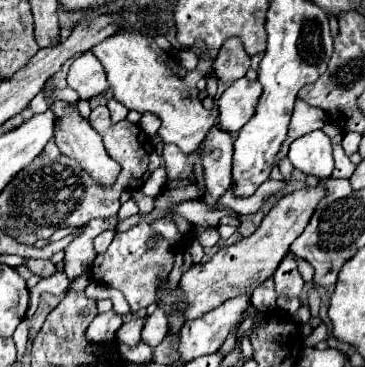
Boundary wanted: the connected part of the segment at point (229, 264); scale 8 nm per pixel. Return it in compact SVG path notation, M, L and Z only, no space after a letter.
M323 180L317 186L307 186L281 196L277 204L271 208L271 212L263 218L261 226L251 236L243 238L233 246L221 248L209 262L195 264L193 268L189 268L181 276L181 286L185 288L185 292L189 292L187 320L201 318L205 312L217 308L217 304L229 300L229 296L253 292L263 280L273 276L285 252L289 252L289 246L295 242L297 236L303 234L317 204L323 200L325 194L327 194L327 188Z

